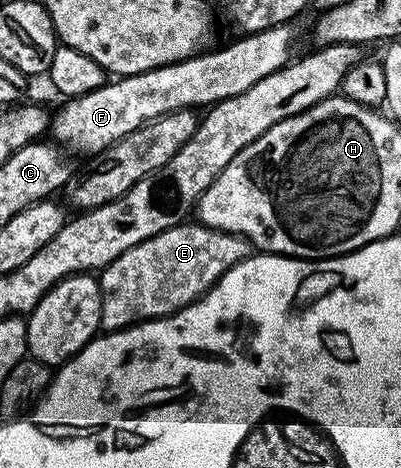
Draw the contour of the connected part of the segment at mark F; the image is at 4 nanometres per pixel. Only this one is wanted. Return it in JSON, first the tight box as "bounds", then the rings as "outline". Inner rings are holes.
{"bounds":[49,25,294,157],"outline":[[[283,25],[252,31],[219,51],[207,49],[179,63],[169,63],[139,75],[123,75],[103,83],[92,93],[67,98],[63,102],[66,104],[58,112],[53,112],[49,134],[54,134],[52,139],[55,144],[66,149],[71,147],[79,151],[82,157],[96,156],[161,115],[198,107],[206,109],[228,97],[236,97],[236,93],[252,89],[256,81],[268,77],[268,73],[276,73],[291,62],[290,46],[294,43],[292,28]]]}

